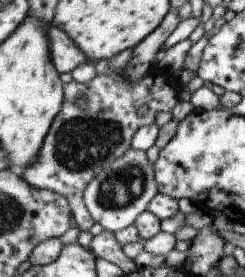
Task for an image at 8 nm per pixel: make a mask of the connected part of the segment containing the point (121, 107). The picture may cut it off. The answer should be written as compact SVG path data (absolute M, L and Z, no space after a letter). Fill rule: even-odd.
M102 59L96 62L95 67L96 76L91 81L84 84L71 81L64 86L65 103L63 104L62 112L59 112L58 119L55 120L51 133L47 136L42 151L39 152L39 160L35 160L35 164L25 168L25 172L21 174L35 188L53 190L53 192L65 196L70 201L74 225L79 230L88 232L89 228L95 224L94 217L90 214L85 200L86 189L89 184L103 170L110 168L119 158L123 158L129 152L132 148L134 137L143 126L155 124L155 116L159 112L170 112L170 110L175 108L175 104L180 102L179 80L174 80L174 77L160 66L160 62L156 63L143 78L139 78L139 82L123 76L121 69L110 69L109 59ZM79 96L87 98L87 102L89 102L87 108L81 108L77 104ZM143 106L149 106L149 112L145 116L139 116L139 110Z

